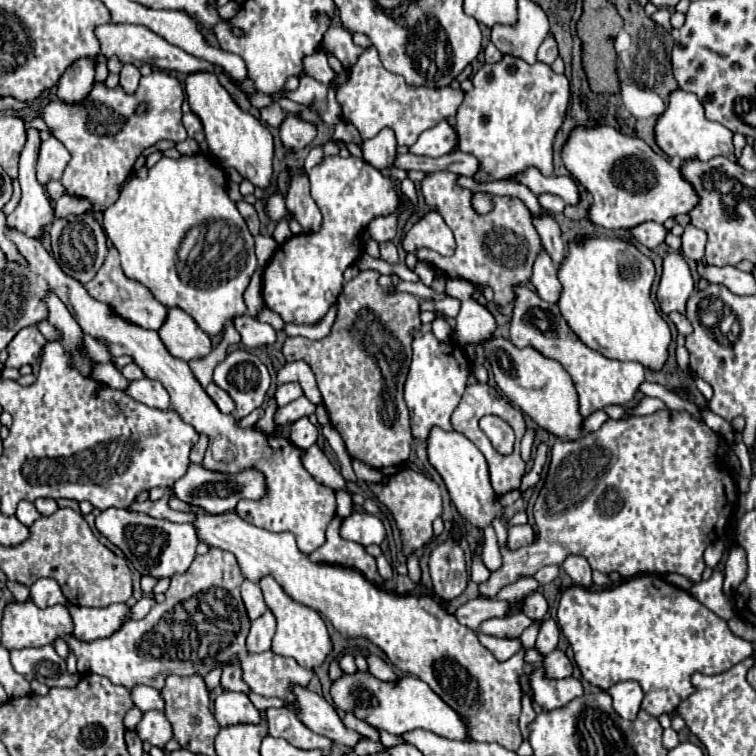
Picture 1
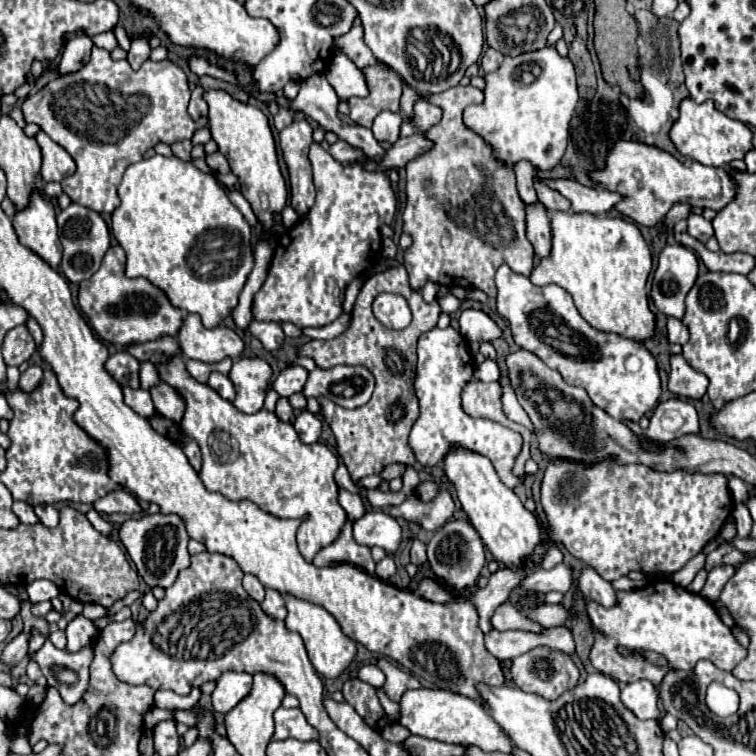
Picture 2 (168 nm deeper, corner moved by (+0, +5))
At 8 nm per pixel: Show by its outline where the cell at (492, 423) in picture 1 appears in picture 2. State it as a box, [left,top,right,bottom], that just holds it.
[410,327,522,489]

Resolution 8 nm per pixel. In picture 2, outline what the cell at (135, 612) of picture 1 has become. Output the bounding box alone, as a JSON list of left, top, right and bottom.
[30,641,94,703]

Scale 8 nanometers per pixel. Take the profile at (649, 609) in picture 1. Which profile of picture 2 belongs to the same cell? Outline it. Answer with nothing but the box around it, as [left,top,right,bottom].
[584,579,746,689]

